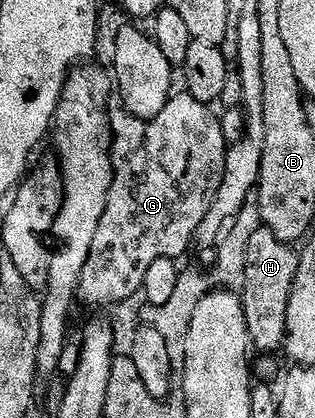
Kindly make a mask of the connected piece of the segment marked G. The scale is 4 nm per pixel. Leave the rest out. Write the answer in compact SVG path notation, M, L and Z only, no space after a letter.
M174 94L163 113L151 120L130 115L124 109L114 110L109 116L109 128L113 131L113 180L103 221L95 229L95 241L91 241L91 253L77 286L82 304L105 307L112 299L121 303L144 288L147 269L155 261L180 260L180 255L194 246L199 225L207 217L215 193L219 193L227 150L220 118L213 116L206 104L195 101L195 97L180 94Z

